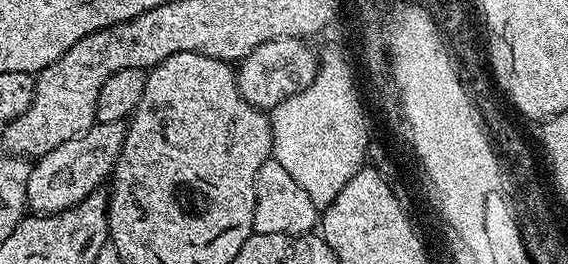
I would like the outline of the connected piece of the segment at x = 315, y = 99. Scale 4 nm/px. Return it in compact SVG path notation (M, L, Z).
M326 46L320 50L318 71L312 84L308 84L308 88L304 88L299 94L288 96L288 100L276 104L276 108L268 114L272 128L273 161L279 162L287 170L288 176L292 176L292 180L296 180L296 184L300 184L300 188L308 192L308 200L312 200L312 204L319 208L330 206L332 200L338 198L344 184L348 184L348 180L352 180L352 176L356 176L356 172L363 169L367 161L366 149L372 133L366 123L367 107L364 105L363 95L362 98L358 95L358 86L354 83L354 72L356 73L355 67L346 63L345 56L336 47Z

